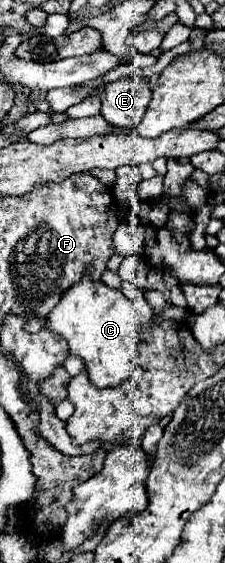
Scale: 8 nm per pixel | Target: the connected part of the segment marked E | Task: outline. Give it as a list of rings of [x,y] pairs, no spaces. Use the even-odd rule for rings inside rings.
[[[125,77],[105,85],[101,115],[117,129],[135,129],[151,101],[151,87],[137,77]]]

